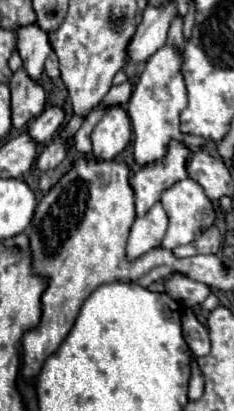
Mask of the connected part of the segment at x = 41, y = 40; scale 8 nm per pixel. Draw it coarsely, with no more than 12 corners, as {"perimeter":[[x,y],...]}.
{"perimeter":[[29,24],[17,30],[23,70],[41,82],[51,52],[47,34]]}

